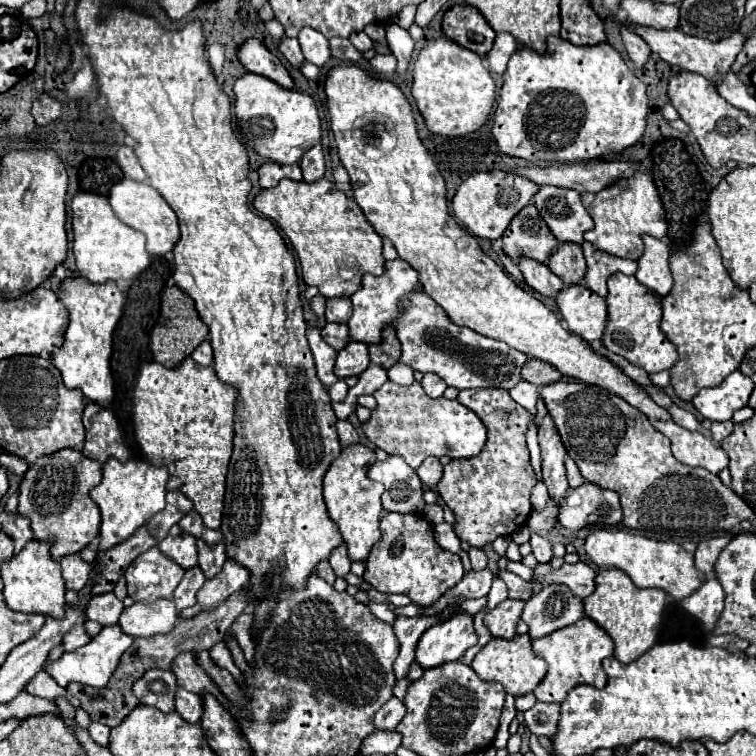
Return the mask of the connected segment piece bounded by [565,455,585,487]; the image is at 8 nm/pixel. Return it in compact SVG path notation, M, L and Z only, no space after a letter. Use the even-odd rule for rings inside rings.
M565 455L565 469L567 469L569 487L581 487L581 485L585 483L585 479L581 477L581 473L579 473L579 469L577 469L577 465L575 465L575 461L573 461L569 455Z

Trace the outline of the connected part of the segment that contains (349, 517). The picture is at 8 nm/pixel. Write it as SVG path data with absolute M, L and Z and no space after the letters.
M355 443L343 447L341 455L331 463L323 477L323 497L329 511L329 517L337 523L343 543L347 545L347 553L353 561L365 561L371 547L381 539L379 521L381 521L381 493L383 487L367 477L369 467L375 463L375 451L367 445Z

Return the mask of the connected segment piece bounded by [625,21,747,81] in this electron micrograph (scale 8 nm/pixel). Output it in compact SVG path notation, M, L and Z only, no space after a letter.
M625 23L633 33L637 33L651 49L651 53L659 55L663 61L667 61L669 65L677 65L685 71L693 71L693 73L699 73L707 79L713 81L713 77L717 73L725 73L731 69L731 65L735 63L735 57L737 53L741 51L743 43L747 41L747 35L743 31L735 31L731 33L729 37L713 43L713 41L705 41L705 39L699 39L699 37L693 37L693 35L687 35L683 33L681 29L649 29L649 27L643 27L643 25L633 25L633 23Z

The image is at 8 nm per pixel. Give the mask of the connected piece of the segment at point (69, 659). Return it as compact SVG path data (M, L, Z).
M119 625L103 627L103 631L97 637L93 637L93 641L87 643L85 647L79 647L75 651L65 651L61 655L61 659L57 659L57 661L47 661L45 663L45 671L63 689L67 689L69 683L83 683L83 685L89 685L89 687L105 687L107 681L109 681L109 677L113 675L117 663L119 663L119 657L123 655L123 651L131 643L133 643L133 637L125 635Z

